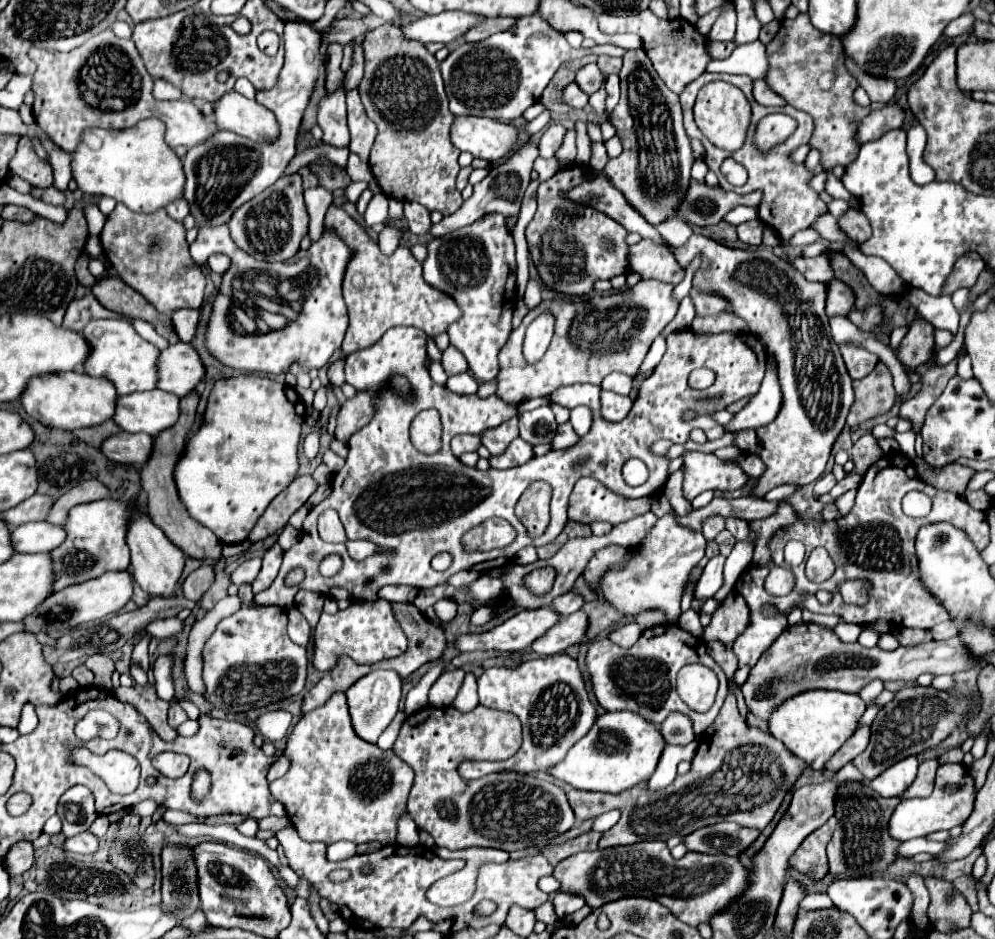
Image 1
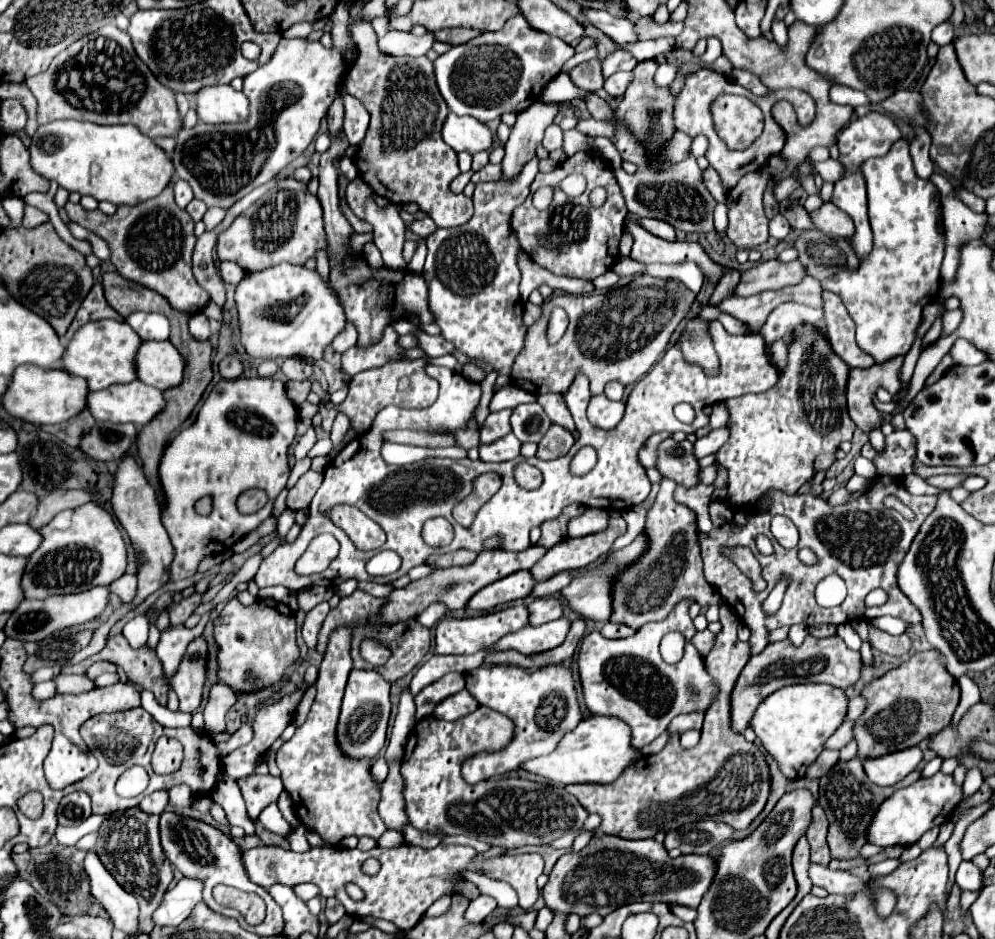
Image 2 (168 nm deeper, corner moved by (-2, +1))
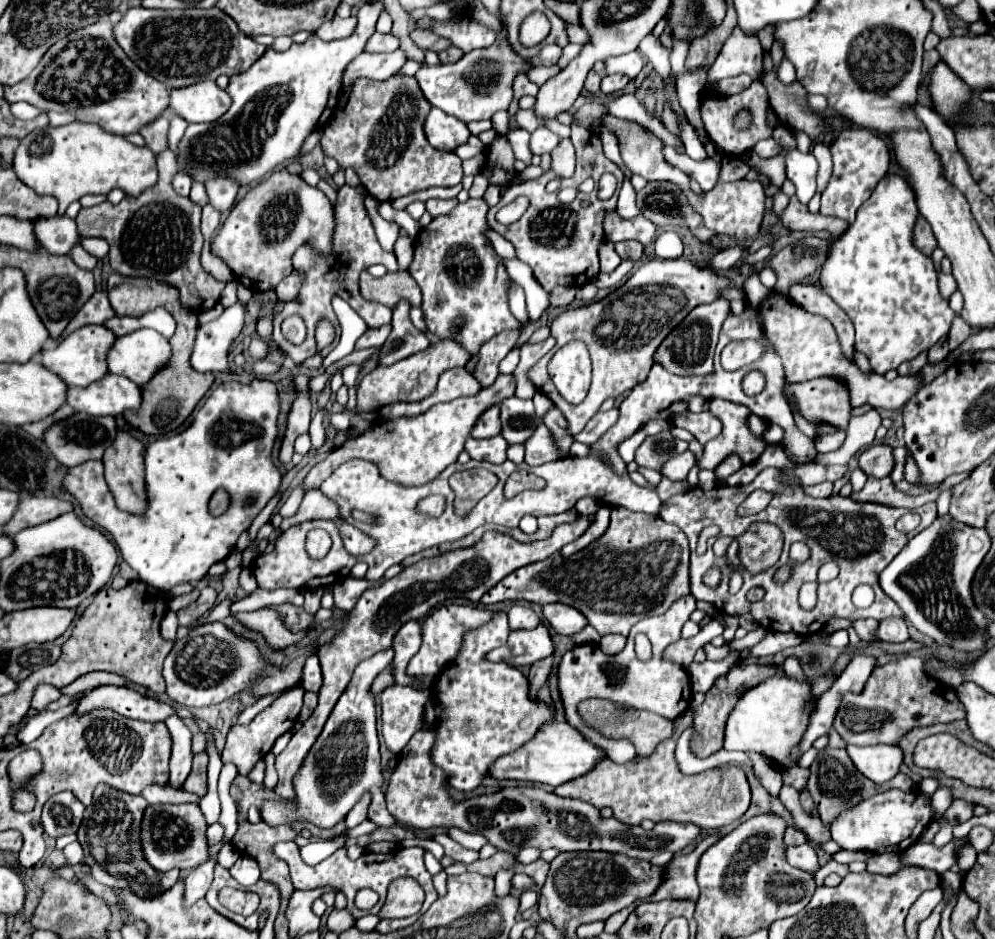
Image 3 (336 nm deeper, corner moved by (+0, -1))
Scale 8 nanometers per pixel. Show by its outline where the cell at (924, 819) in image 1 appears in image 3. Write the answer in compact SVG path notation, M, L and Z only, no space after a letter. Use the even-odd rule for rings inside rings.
M887 790L879 792L871 798L865 798L859 802L859 806L853 806L853 810L845 810L831 822L829 832L831 838L843 848L843 850L861 850L861 852L905 852L911 844L915 844L925 830L925 826L933 820L931 814L931 798L913 790L913 792L901 792L901 790Z

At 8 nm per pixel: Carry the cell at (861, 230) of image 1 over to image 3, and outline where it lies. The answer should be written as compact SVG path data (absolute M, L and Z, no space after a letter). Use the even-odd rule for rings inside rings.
M791 196L787 208L779 216L781 224L789 230L827 230L833 236L839 236L847 230L847 222L831 216L821 216L821 214L811 214L805 204L797 200L797 196Z

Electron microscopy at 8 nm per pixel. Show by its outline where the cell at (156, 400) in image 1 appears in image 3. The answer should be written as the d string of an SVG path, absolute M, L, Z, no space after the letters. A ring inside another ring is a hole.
M107 374L107 378L101 378L87 388L69 388L67 404L73 410L91 416L117 416L129 408L139 408L141 388L129 378Z

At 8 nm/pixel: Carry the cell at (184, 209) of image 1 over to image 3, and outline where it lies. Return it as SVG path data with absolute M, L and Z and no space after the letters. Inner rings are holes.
M177 172L173 176L173 190L181 196L189 196L189 188L191 188L191 176L183 174L183 172Z

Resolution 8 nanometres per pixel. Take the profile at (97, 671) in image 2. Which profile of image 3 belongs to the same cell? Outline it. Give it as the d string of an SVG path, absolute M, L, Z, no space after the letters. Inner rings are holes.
M89 672L81 678L77 678L75 682L71 682L69 686L61 688L61 694L65 696L75 696L79 692L89 692L97 686L103 686L103 684L113 684L113 686L127 686L127 680L119 674L109 674L109 672Z

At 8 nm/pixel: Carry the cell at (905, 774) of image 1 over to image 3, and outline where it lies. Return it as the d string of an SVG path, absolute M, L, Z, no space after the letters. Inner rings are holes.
M887 744L863 746L863 748L845 746L845 750L853 760L855 768L877 784L891 780L899 772L899 766L903 764L903 754L897 746L887 746Z

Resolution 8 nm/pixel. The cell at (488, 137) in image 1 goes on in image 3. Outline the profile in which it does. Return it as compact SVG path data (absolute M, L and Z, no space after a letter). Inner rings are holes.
M439 108L429 110L423 130L427 132L427 142L437 150L453 150L459 144L467 142L467 138L471 136L461 120L443 114L443 110Z

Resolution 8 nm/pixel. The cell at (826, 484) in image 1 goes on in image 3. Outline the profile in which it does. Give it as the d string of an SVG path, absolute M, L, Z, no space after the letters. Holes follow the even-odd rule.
M821 482L817 486L809 486L807 494L811 494L813 498L825 498L831 496L831 490L833 490L833 482Z

